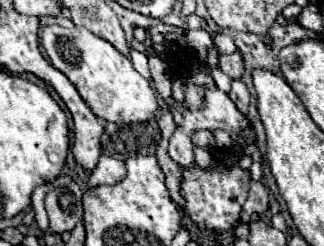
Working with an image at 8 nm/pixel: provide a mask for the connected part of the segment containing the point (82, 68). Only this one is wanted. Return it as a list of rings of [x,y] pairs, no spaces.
[[[45,26],[41,30],[41,44],[51,64],[61,70],[77,88],[85,104],[95,116],[107,122],[147,122],[157,112],[157,96],[151,84],[133,68],[131,60],[123,56],[113,44],[95,36],[83,26]]]

